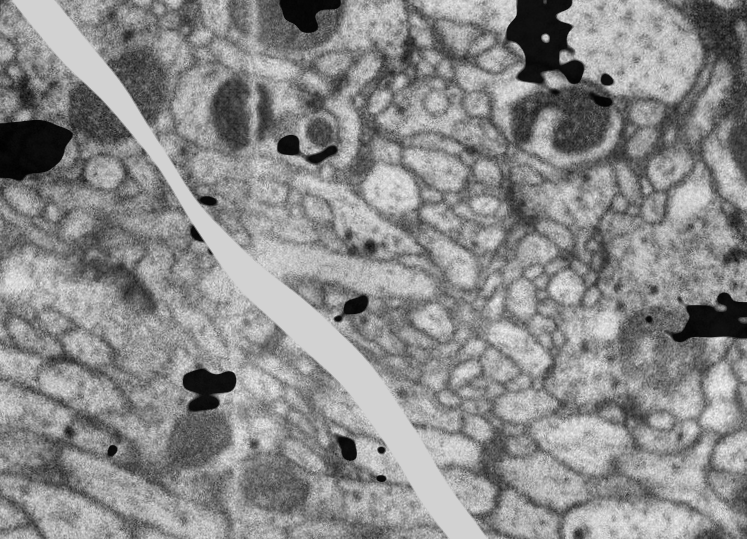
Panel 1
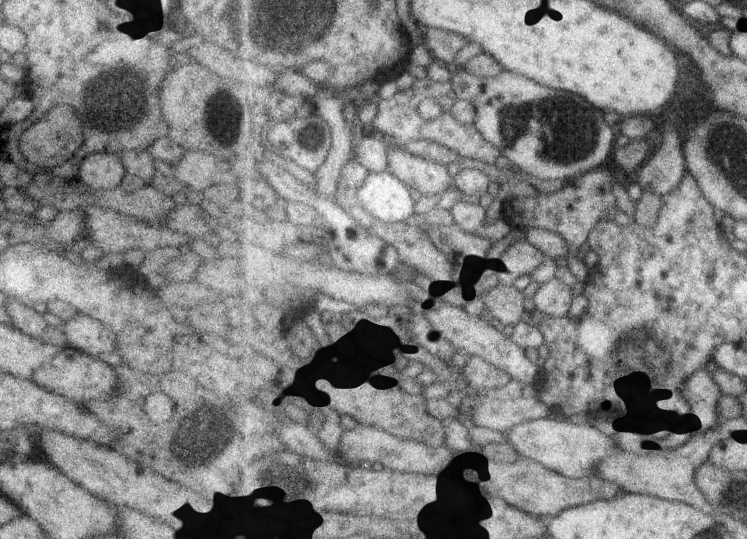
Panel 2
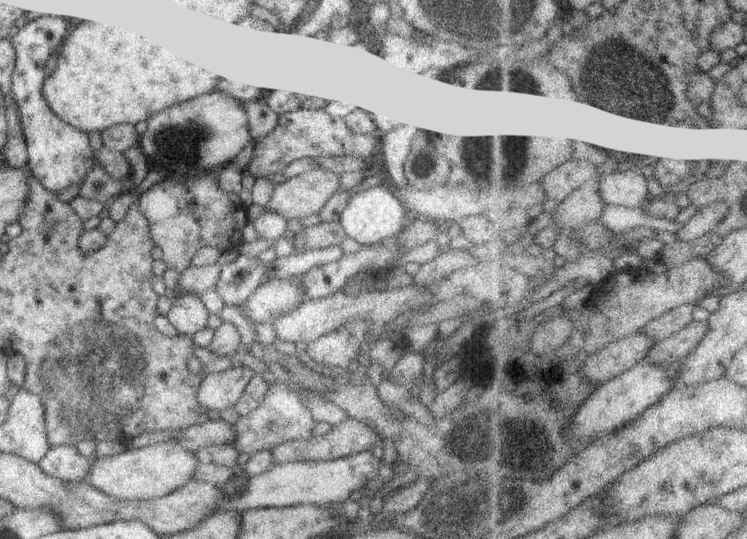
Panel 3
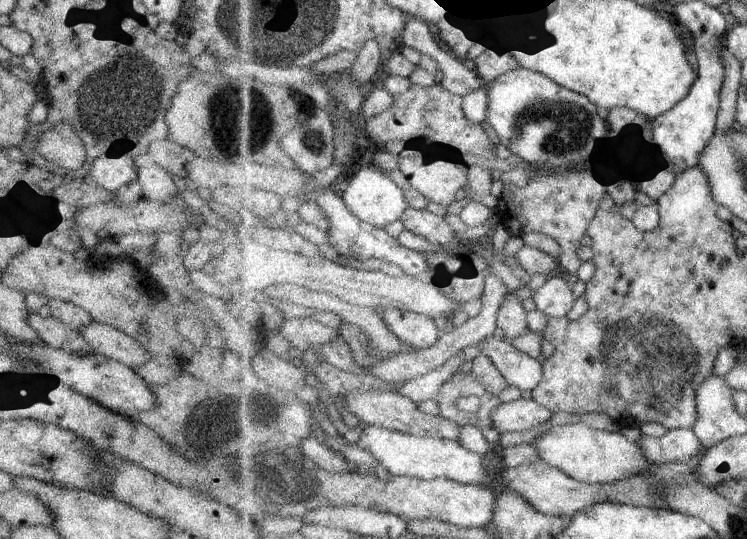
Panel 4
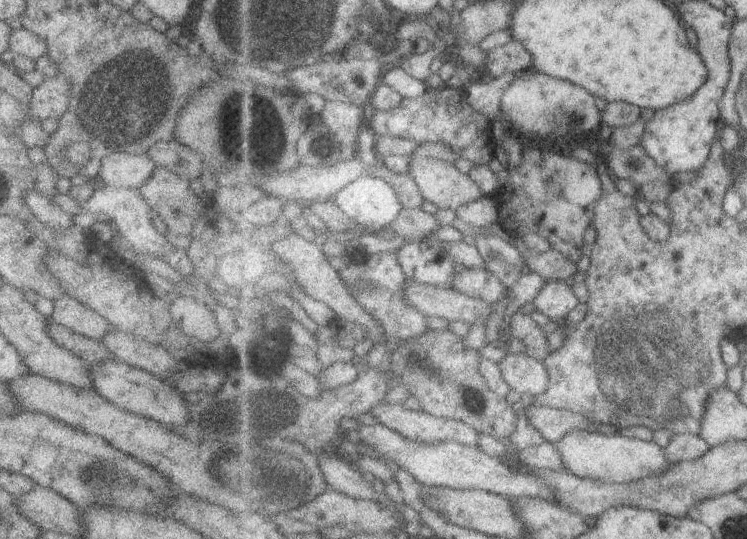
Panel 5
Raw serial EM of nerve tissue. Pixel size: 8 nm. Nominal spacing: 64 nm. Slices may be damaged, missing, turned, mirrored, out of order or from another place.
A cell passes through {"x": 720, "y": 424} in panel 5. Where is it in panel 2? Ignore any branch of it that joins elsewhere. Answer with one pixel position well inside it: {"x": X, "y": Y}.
{"x": 702, "y": 391}

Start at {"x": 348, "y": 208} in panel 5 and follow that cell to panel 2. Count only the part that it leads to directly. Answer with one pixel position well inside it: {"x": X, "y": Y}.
{"x": 383, "y": 195}

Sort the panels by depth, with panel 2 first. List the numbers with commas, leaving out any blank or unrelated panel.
2, 1, 4, 3, 5

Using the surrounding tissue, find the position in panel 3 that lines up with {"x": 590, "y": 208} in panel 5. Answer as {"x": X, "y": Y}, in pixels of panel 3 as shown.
{"x": 152, "y": 225}

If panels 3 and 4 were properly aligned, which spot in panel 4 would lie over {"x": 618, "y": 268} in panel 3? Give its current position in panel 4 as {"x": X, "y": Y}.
{"x": 125, "y": 255}

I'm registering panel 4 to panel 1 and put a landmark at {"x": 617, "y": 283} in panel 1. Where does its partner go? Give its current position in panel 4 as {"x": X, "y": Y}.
{"x": 604, "y": 293}

